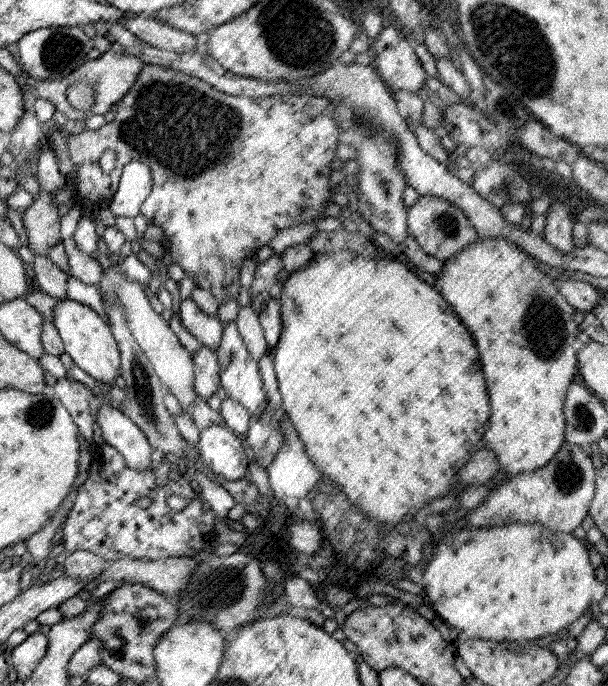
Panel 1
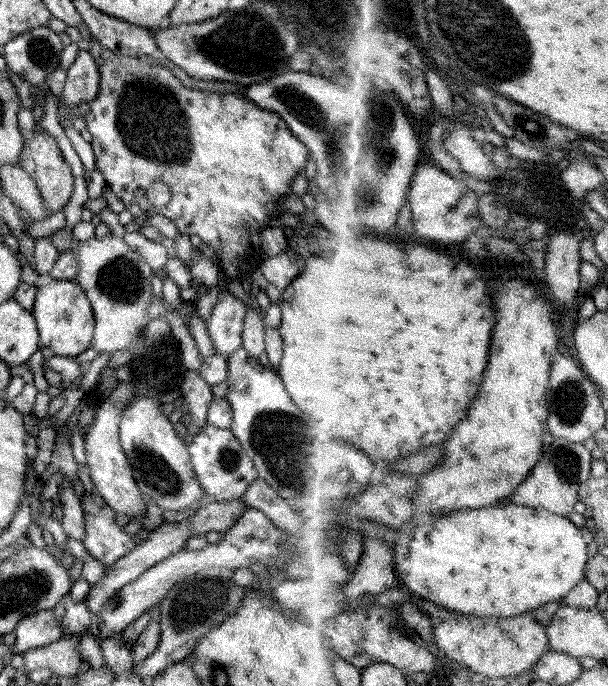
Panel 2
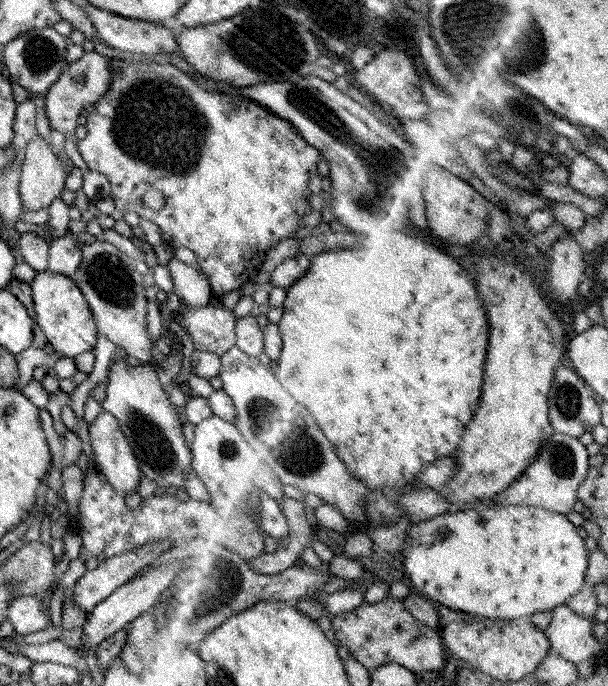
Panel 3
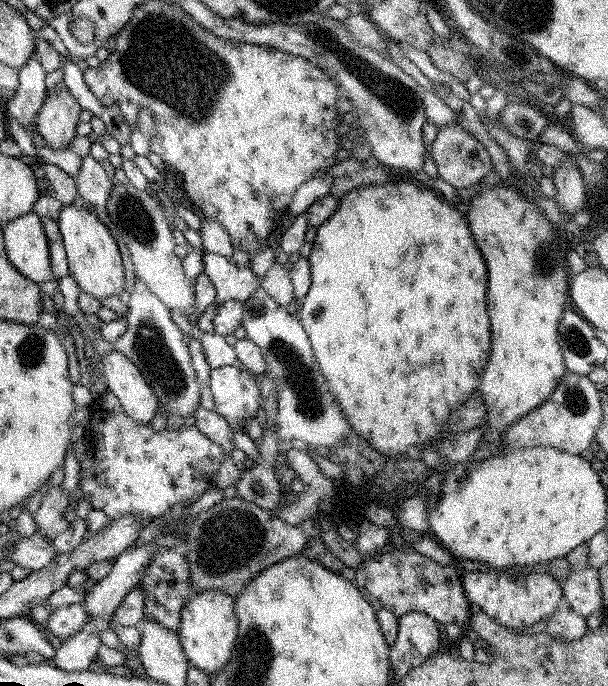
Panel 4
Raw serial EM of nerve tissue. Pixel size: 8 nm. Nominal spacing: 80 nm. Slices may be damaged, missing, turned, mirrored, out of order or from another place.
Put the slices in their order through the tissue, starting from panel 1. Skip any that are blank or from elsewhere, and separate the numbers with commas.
1, 4, 3, 2

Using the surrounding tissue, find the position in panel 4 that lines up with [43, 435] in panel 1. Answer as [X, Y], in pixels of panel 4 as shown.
[38, 381]

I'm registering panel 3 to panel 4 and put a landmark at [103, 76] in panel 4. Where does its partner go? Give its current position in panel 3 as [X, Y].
[88, 143]

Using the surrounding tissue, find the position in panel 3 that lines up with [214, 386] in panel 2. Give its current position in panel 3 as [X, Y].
[209, 377]

